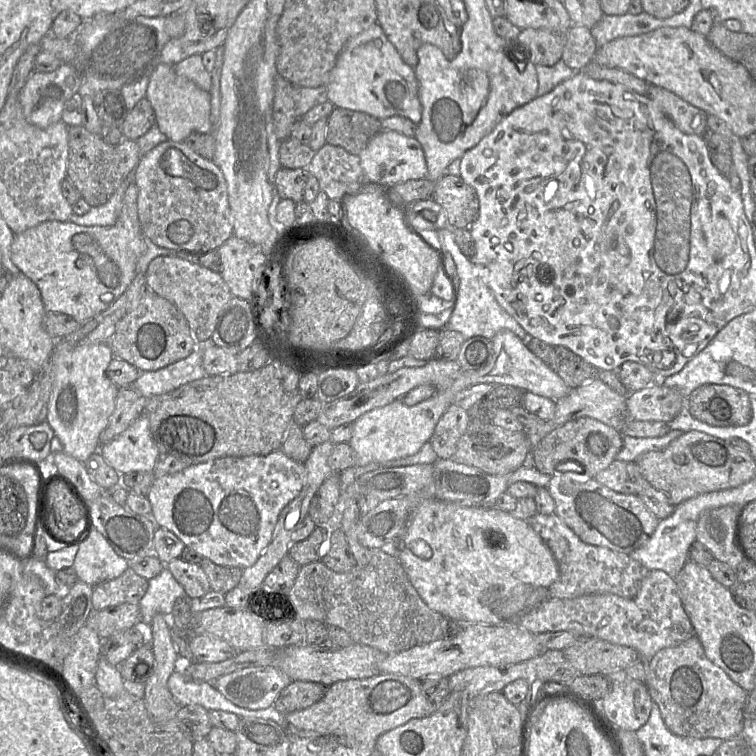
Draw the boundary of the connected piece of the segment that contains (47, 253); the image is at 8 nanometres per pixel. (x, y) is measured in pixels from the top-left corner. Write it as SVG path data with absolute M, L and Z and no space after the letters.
M132 182L113 226L45 221L14 235L11 259L38 287L47 312L63 313L86 322L107 310L132 283L137 262L146 251L144 237L138 220L137 188Z

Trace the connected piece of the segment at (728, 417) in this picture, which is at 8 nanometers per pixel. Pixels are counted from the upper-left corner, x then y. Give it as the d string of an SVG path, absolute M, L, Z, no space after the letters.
M706 384L686 398L686 407L696 420L714 427L740 427L750 423L750 396L728 385Z

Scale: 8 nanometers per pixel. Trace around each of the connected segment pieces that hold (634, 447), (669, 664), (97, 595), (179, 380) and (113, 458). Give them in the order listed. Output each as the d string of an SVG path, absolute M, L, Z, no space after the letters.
M670 430L666 435L657 438L636 438L623 435L623 446L616 456L617 461L635 462L641 455L665 449L672 441L686 432Z
M696 635L682 643L659 650L646 666L645 685L652 703L656 703L665 726L677 736L691 738L719 738L723 741L740 736L743 729L744 706L748 693L705 655Z
M128 567L119 577L93 587L92 608L103 610L124 603L139 604L147 588L148 580Z
M203 345L186 358L156 371L140 372L131 386L145 398L171 392L187 383L207 376L203 367Z
M140 414L123 433L100 445L99 452L120 475L152 472L159 450L150 432L148 416Z

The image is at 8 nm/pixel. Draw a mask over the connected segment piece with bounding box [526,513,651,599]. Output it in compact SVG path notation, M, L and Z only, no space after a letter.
M535 514L526 520L553 553L559 568L558 579L550 586L550 598L572 599L590 594L614 594L632 599L649 571L628 554L584 543L557 514Z

